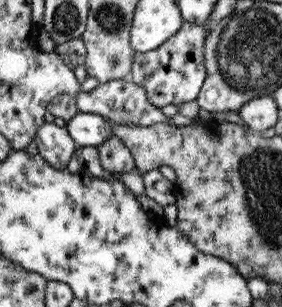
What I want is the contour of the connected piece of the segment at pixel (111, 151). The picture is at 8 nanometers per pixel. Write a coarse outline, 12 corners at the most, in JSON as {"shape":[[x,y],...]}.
{"shape":[[112,135],[95,148],[102,170],[135,171],[133,157]]}

